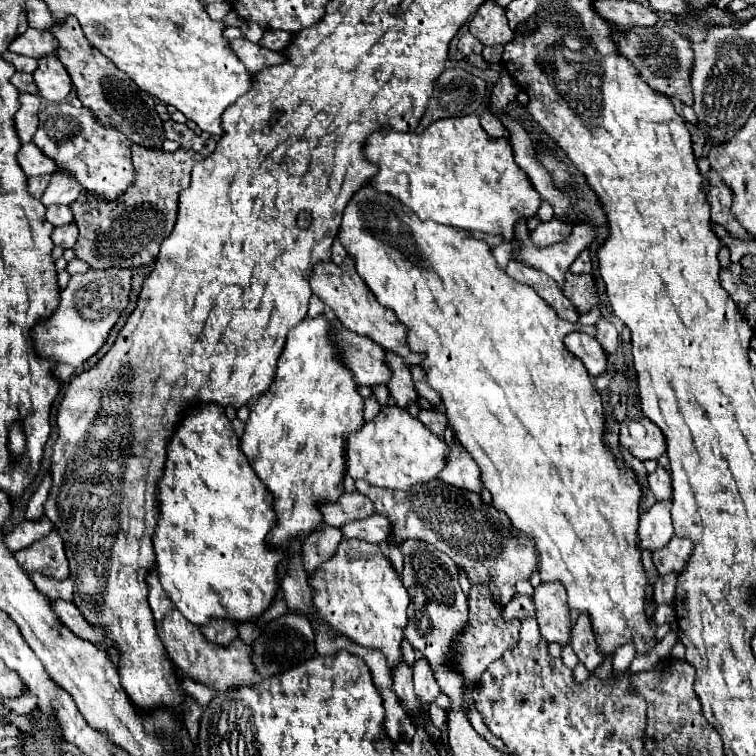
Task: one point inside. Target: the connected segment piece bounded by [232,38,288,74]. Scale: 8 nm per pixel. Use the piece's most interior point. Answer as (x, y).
(256, 58)

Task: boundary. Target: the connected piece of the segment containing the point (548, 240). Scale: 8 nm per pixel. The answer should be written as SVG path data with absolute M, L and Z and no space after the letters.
M552 218L548 222L540 222L538 228L530 234L530 240L532 240L534 246L544 248L544 246L550 246L550 244L566 240L570 236L570 232L572 232L570 224L560 222L558 218Z

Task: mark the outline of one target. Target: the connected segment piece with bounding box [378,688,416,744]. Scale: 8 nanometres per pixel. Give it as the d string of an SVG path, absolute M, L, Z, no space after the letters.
M378 688L378 692L380 692L382 700L384 700L384 710L386 710L384 728L386 728L388 736L390 736L390 740L394 744L410 740L414 736L414 732L416 732L416 726L412 726L410 718L402 710L396 694L392 690L386 690L386 688Z

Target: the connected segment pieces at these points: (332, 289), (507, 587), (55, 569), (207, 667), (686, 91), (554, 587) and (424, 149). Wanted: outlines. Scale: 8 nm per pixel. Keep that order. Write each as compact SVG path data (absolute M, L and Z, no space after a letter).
M350 256L344 260L342 266L336 266L334 262L316 264L310 284L312 284L312 292L326 306L330 306L330 310L336 314L336 318L340 320L340 324L344 328L348 328L348 330L352 330L352 332L356 332L360 336L366 336L366 338L374 340L384 350L398 354L400 358L404 358L412 366L420 366L422 364L424 354L414 354L408 348L408 342L406 342L408 328L396 318L394 312L390 312L382 304L378 304L378 300L374 298L374 294L370 294L370 288L366 286L366 282L362 282L362 278L358 278L358 272L354 270L354 260Z
M432 480L422 484L420 494L378 488L372 500L376 514L386 516L392 524L388 536L392 544L402 546L404 540L414 538L436 546L466 572L470 584L488 586L490 596L498 606L506 606L516 596L516 582L530 580L530 576L538 572L540 558L534 540L520 530L514 530L508 516L498 512L492 504L486 504L484 508L484 502L476 492Z
M50 532L40 542L34 542L24 550L14 552L14 556L26 572L42 572L56 580L64 580L70 574L64 544L58 532Z
M152 572L148 576L148 588L150 588L150 596L148 596L150 608L154 612L158 636L162 640L170 660L176 664L178 672L182 674L182 678L202 682L204 686L218 690L218 692L228 692L230 688L242 688L242 686L254 684L256 668L252 664L252 646L248 646L240 638L236 638L226 648L208 642L198 626L194 626L192 622L186 622L186 618L182 618L182 614L178 614L178 608L170 602L166 592L162 590L156 572Z
M610 26L610 38L618 50L634 68L638 76L656 92L666 98L676 98L686 106L694 104L694 94L690 86L690 70L694 66L692 46L682 34L676 32L674 26Z
M560 582L540 584L534 592L534 604L540 634L548 642L556 642L560 646L570 644L572 624L564 586Z
M468 114L468 116L462 116L462 118L446 118L446 120L438 120L434 124L430 124L426 128L426 132L422 134L398 134L394 130L380 130L376 132L374 136L370 136L370 144L366 146L366 158L374 164L380 166L378 170L378 176L372 180L372 186L376 186L380 192L388 192L392 194L394 198L398 198L406 208L410 208L414 214L418 214L420 220L432 220L436 224L444 224L444 226L454 226L454 228L462 228L462 230L476 230L476 232L488 232L488 234L500 234L504 236L504 242L493 249L493 255L497 261L497 264L502 270L506 270L506 266L511 258L512 245L510 240L514 236L514 226L520 218L530 218L538 212L540 208L540 194L536 192L536 188L532 186L528 174L514 162L514 152L512 152L512 146L510 146L510 140L508 138L492 138L488 136L482 126L480 126L480 120L476 114Z

